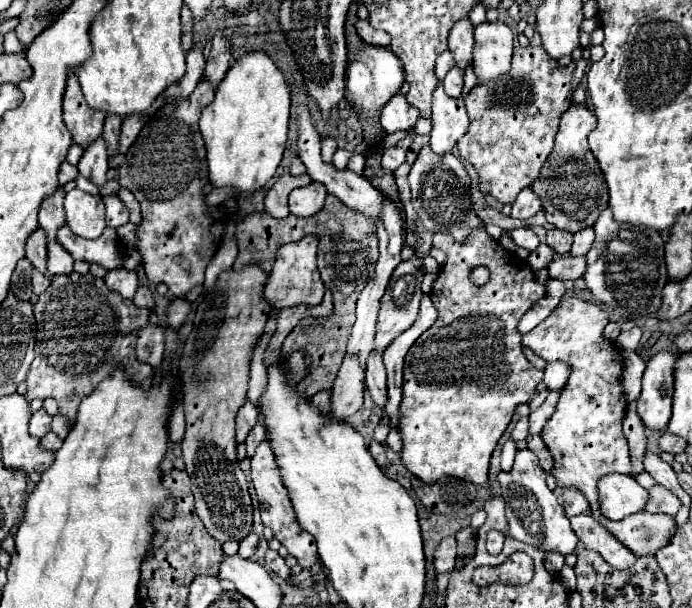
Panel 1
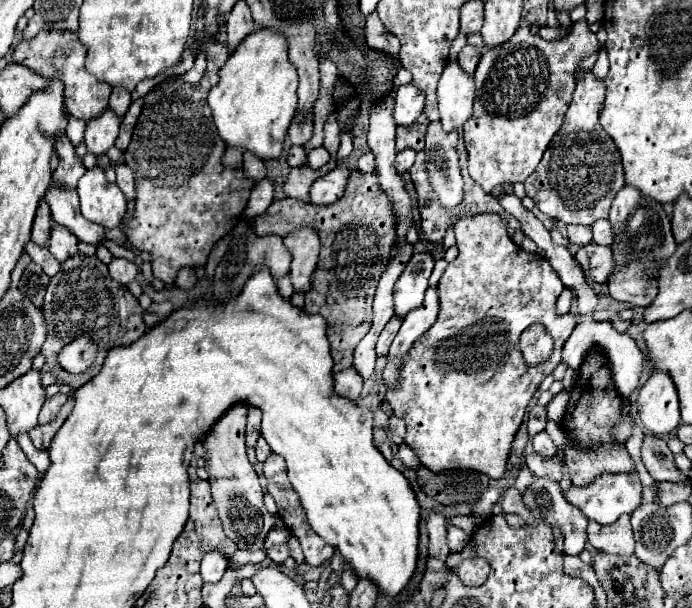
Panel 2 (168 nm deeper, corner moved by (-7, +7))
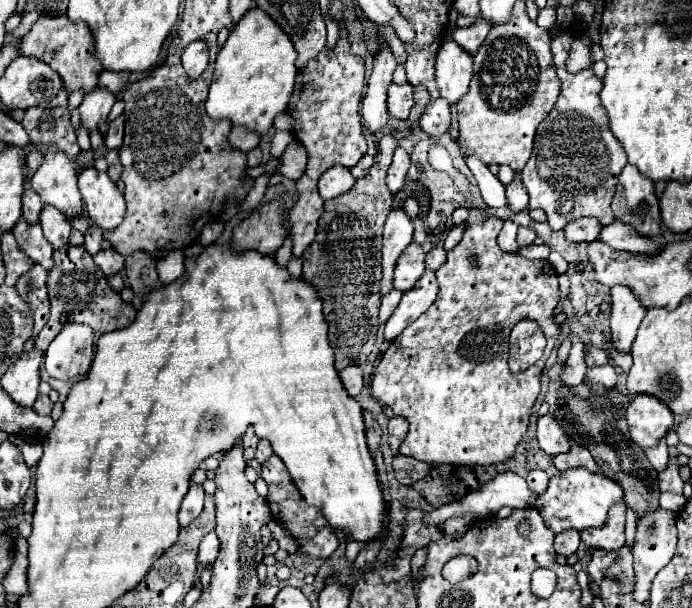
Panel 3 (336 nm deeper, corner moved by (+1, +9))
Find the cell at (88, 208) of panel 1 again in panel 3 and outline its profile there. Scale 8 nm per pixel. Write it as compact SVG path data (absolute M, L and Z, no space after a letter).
M96 168L82 170L78 176L78 188L86 204L88 218L94 226L108 230L116 228L124 220L126 214L124 194L108 178L106 172L98 172Z

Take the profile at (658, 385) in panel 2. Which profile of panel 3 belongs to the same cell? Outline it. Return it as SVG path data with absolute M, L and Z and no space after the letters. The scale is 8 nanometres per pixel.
M636 396L626 408L632 440L640 448L652 448L674 426L674 414L654 396Z

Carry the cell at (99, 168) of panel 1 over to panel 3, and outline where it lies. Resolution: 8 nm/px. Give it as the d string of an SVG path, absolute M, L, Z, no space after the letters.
M98 86L98 90L92 90L84 96L82 104L80 104L80 118L82 118L82 124L88 128L88 130L94 130L98 128L102 122L106 122L112 106L116 102L116 96L110 92L110 90L104 90Z

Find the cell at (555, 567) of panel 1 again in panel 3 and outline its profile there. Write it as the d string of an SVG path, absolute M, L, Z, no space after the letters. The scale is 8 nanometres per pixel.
M584 468L568 470L562 474L556 474L550 478L550 486L544 494L538 496L536 500L536 510L544 518L546 526L552 528L556 534L564 530L584 530L584 528L598 528L606 522L606 514L614 502L620 502L624 498L624 492L618 482L608 480L602 474L594 474Z

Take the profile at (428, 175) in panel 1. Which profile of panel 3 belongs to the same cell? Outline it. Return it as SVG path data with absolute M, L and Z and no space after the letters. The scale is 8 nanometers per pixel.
M444 98L430 100L420 116L420 128L434 138L446 134L450 128L450 104Z

